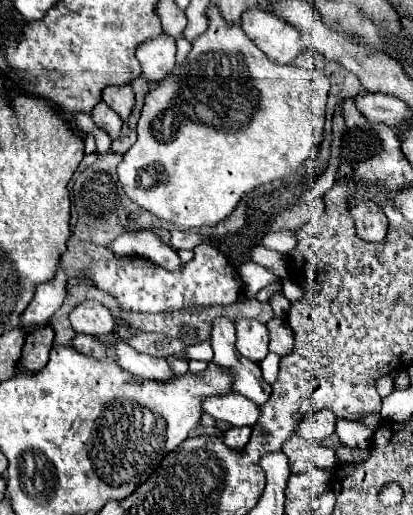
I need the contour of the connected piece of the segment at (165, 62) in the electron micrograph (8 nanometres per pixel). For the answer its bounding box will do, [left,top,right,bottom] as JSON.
[136,36,176,82]

